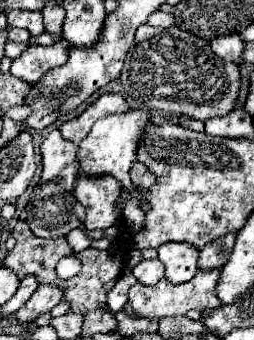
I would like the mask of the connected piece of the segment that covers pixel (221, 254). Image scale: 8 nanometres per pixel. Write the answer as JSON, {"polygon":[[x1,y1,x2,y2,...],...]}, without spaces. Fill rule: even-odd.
{"polygon":[[227,231,223,237,207,243,201,253,199,253,199,267,201,269,213,269,213,267,223,267,233,251,235,235]]}

